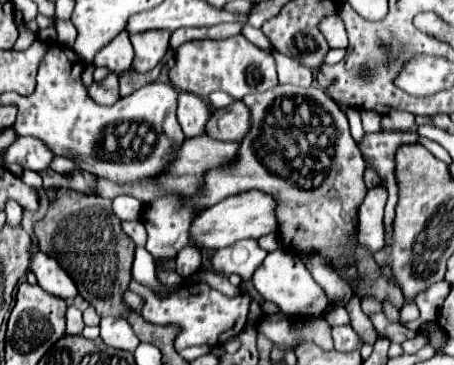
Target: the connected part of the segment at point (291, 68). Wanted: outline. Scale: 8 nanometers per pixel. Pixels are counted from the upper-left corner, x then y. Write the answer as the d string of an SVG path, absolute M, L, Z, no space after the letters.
M274 50L274 60L278 68L278 82L280 84L292 84L300 88L308 88L312 84L312 70L296 62L294 58L288 58Z

